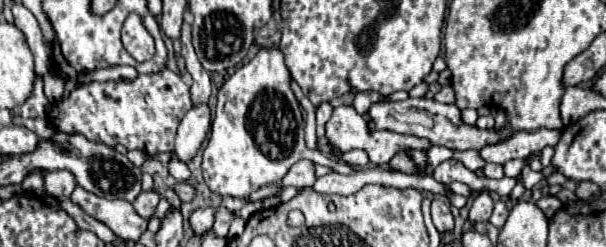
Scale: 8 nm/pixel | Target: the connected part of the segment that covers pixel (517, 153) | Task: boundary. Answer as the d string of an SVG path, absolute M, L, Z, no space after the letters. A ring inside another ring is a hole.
M541 128L537 132L513 132L505 140L483 146L479 150L479 156L485 162L507 164L513 158L527 158L545 146L555 146L559 136L561 130L547 130L547 128Z

